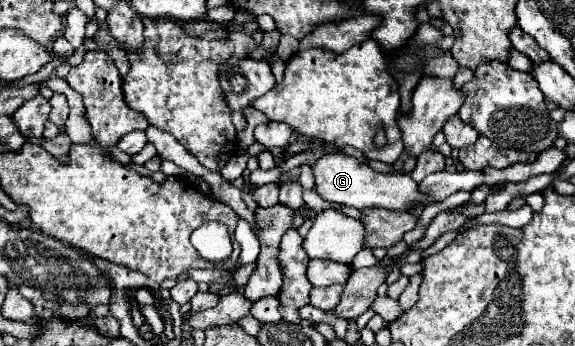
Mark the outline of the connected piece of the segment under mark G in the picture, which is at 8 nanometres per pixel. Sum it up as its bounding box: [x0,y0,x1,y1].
[314,153,426,211]

